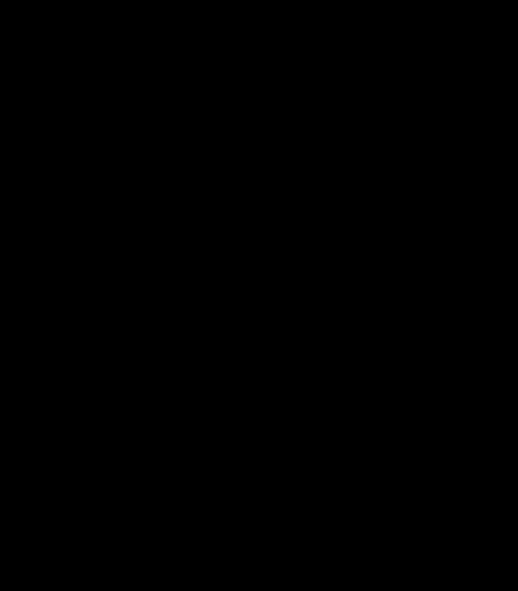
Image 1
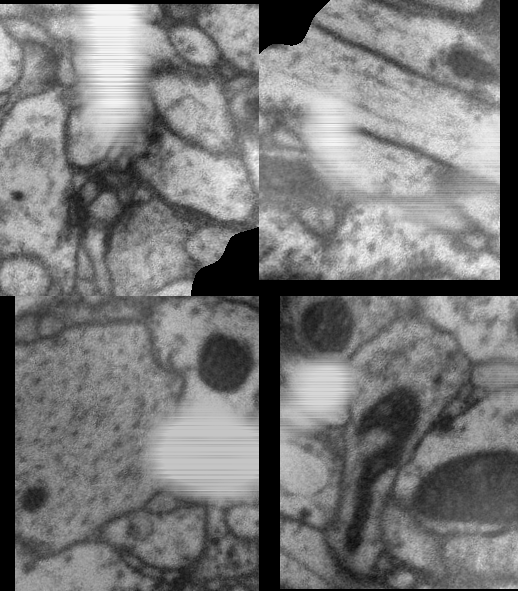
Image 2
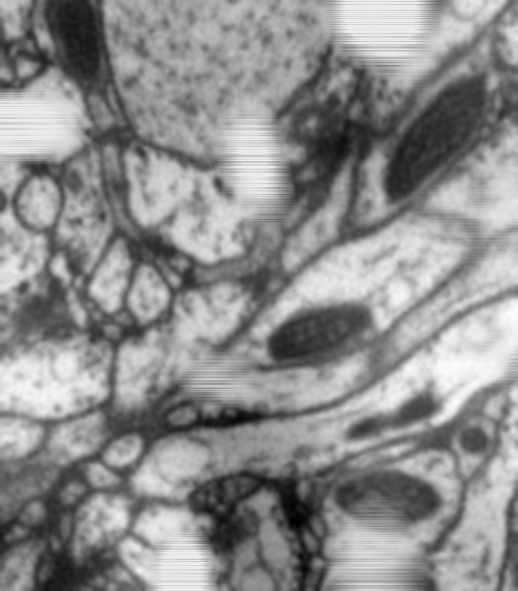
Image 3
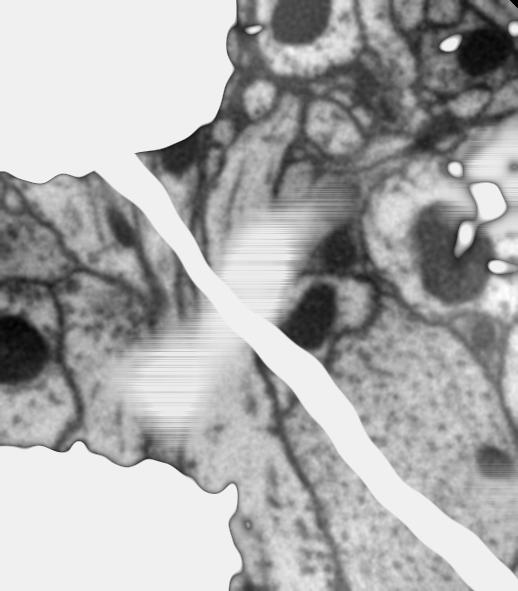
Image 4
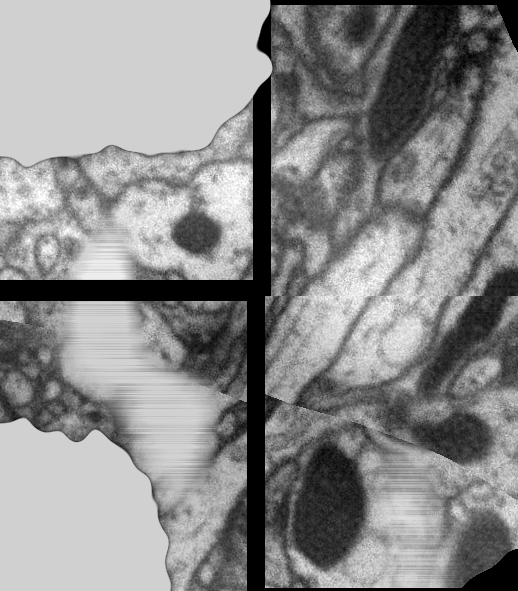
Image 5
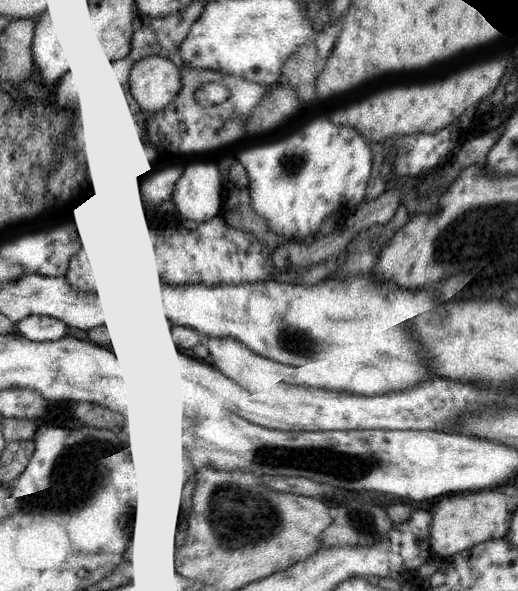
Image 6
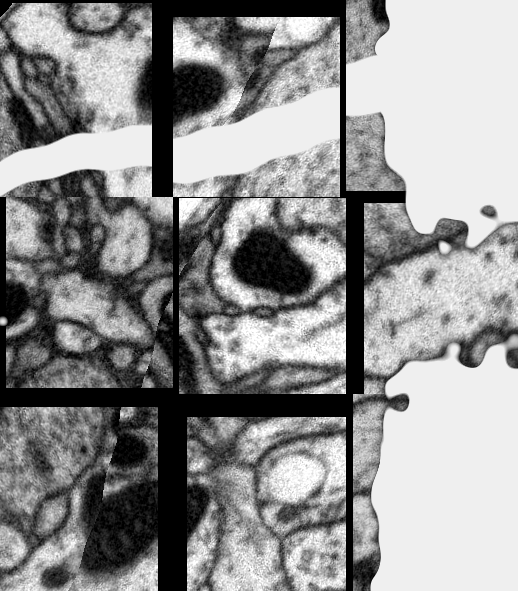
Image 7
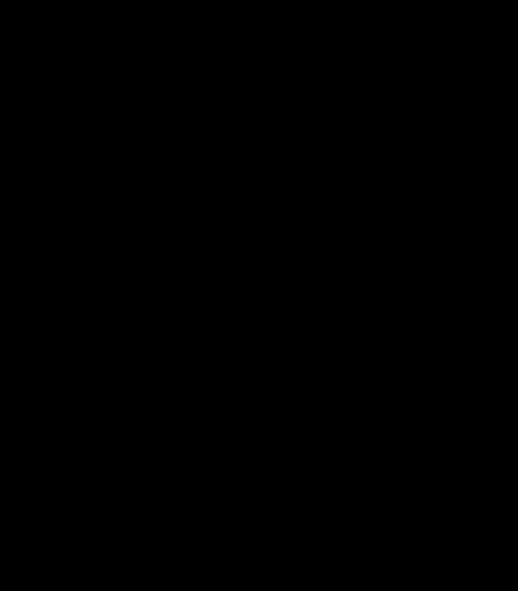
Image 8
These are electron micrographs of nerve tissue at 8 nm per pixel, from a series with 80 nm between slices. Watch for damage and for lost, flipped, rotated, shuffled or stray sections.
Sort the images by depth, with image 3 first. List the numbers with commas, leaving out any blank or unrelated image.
3, 6, 5, 2, 7, 4

